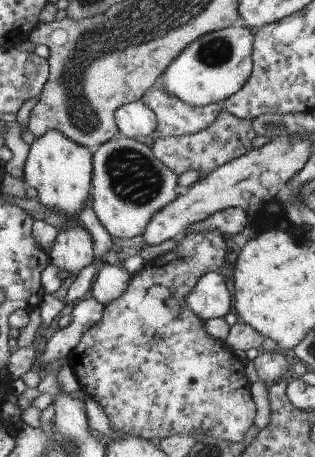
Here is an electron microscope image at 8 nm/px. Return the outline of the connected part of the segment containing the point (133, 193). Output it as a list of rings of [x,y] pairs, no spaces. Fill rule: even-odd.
[[[117,137],[99,144],[91,153],[92,159],[92,178],[91,178],[91,195],[92,195],[92,212],[96,219],[110,236],[110,238],[132,238],[139,234],[144,234],[146,224],[158,212],[160,208],[166,208],[176,194],[174,188],[178,175],[174,174],[170,168],[166,168],[151,151],[150,143],[128,137]]]

